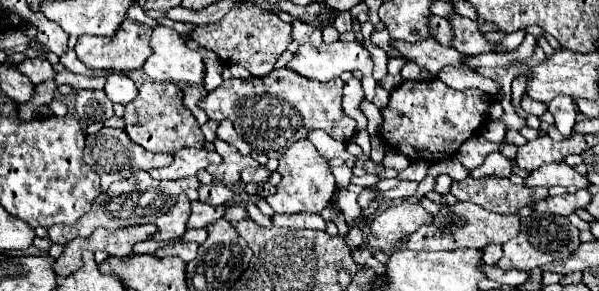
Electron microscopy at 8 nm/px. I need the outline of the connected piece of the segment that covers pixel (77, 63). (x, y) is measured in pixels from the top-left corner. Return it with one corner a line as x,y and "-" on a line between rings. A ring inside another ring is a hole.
73,49
67,50
61,58
59,58
59,62
67,68
67,70
71,70
71,72
75,72
75,74
82,74
86,76
110,76
113,73
113,70
91,70
89,68
85,68
85,65
77,58
77,54
73,52

